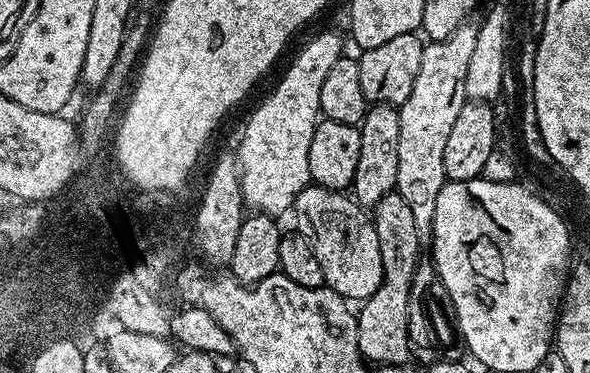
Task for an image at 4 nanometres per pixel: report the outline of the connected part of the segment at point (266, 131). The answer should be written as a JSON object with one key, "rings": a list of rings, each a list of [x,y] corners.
{"rings":[[[321,33],[313,37],[297,53],[297,58],[289,65],[289,70],[281,77],[281,82],[269,93],[269,98],[254,111],[245,125],[245,134],[241,137],[241,146],[235,152],[235,160],[241,170],[241,198],[250,210],[259,213],[278,215],[284,209],[294,208],[299,191],[311,184],[309,175],[309,156],[311,155],[311,135],[322,116],[319,103],[319,91],[327,71],[343,56],[341,37],[337,33]]]}

